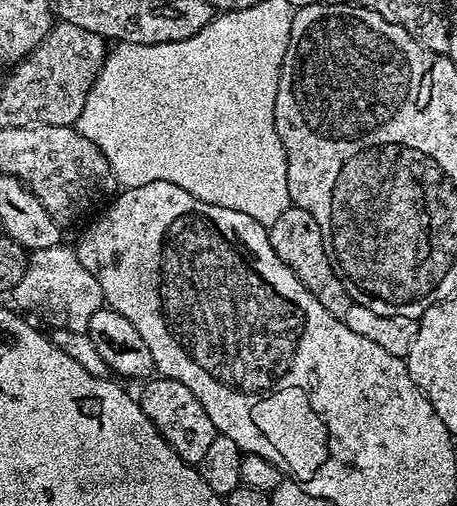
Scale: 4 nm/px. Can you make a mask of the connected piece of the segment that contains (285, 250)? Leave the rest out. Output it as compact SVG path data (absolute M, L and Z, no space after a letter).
M291 204L280 216L280 220L272 223L268 229L270 243L276 256L280 256L280 260L284 260L284 264L292 268L292 272L301 280L304 288L308 288L308 292L312 292L312 296L316 296L316 300L320 300L320 304L324 304L324 308L332 312L332 316L345 319L348 308L352 305L350 293L332 268L332 260L326 251L320 224L316 224L312 212L304 212L304 208Z

